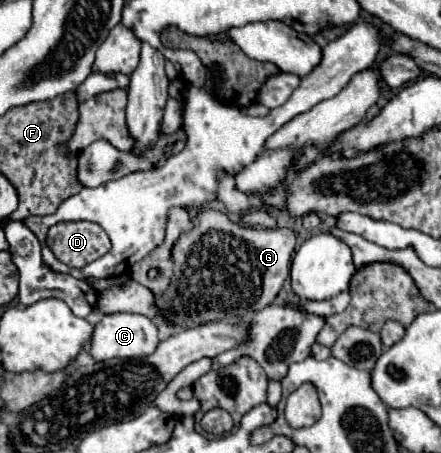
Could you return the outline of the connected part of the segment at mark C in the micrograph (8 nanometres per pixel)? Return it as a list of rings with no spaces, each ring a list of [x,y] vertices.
[[[116,312],[116,314],[106,314],[96,326],[92,334],[92,344],[90,344],[90,354],[102,362],[110,358],[142,358],[152,354],[158,346],[158,328],[156,324],[144,316],[144,314],[132,314],[132,312]]]

